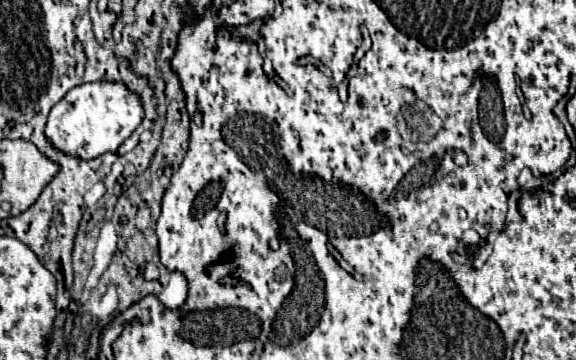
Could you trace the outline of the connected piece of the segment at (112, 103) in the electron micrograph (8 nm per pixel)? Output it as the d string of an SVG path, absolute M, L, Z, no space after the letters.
M86 82L74 86L52 110L46 124L48 140L62 152L82 160L96 158L104 152L116 150L142 122L144 108L140 96L124 82Z

